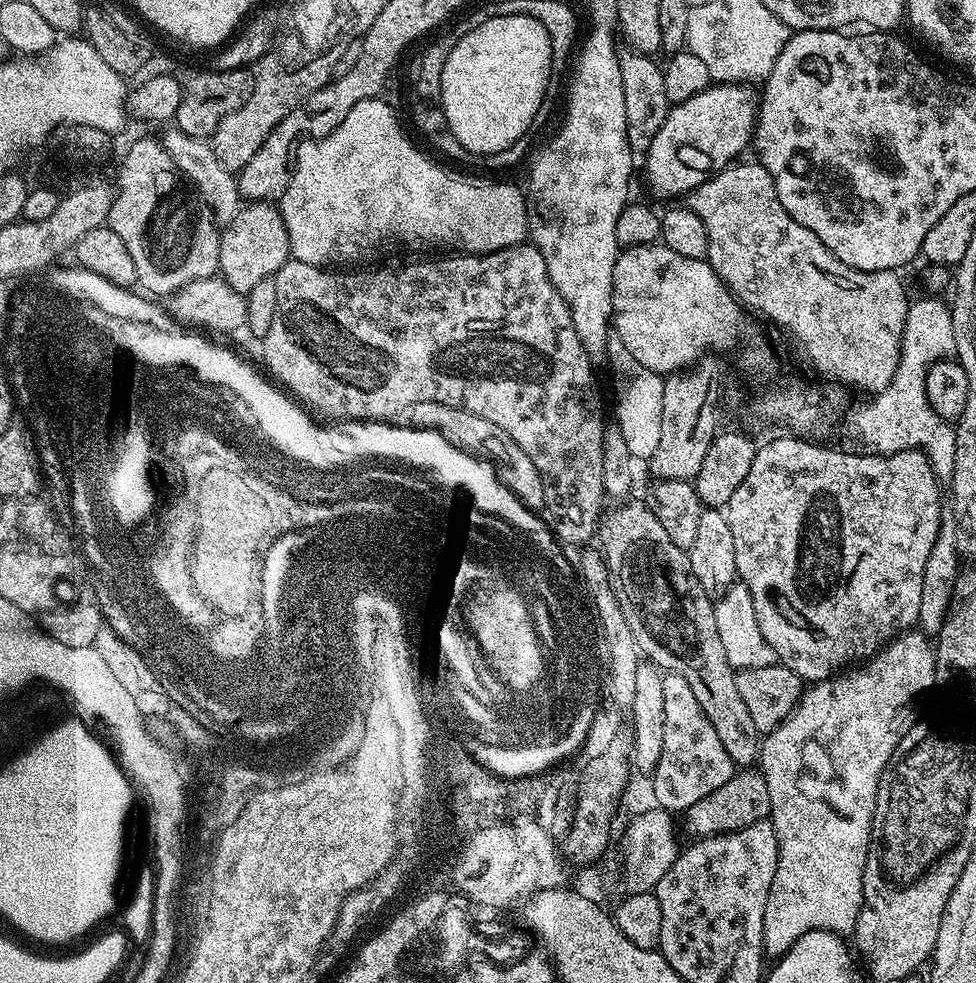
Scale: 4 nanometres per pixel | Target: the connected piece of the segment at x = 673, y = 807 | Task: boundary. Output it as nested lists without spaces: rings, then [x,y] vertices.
[[[664,672],[663,677],[662,695],[666,702],[666,731],[662,738],[662,758],[658,758],[658,766],[656,771],[651,773],[650,780],[652,780],[652,796],[656,799],[653,801],[673,814],[680,814],[685,808],[694,806],[694,802],[706,798],[706,794],[718,790],[718,786],[730,782],[730,778],[738,769],[732,763],[730,754],[726,754],[726,749],[722,747],[714,726],[710,726],[710,718],[706,718],[702,706],[698,706],[698,698],[694,698],[686,678],[673,672]]]

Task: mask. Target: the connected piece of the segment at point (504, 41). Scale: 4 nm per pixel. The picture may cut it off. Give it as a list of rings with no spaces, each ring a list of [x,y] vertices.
[[[489,16],[477,24],[466,38],[450,50],[446,62],[441,66],[442,90],[439,107],[443,109],[445,121],[454,138],[473,157],[507,152],[517,147],[519,140],[528,132],[544,104],[544,91],[548,80],[553,79],[551,70],[551,44],[546,26],[529,16]]]

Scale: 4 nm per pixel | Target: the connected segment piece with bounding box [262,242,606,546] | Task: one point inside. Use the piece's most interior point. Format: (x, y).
(487, 333)

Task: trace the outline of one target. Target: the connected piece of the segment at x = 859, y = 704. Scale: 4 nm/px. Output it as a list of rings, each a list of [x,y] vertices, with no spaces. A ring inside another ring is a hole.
[[[919,630],[902,632],[892,643],[884,645],[871,660],[863,661],[859,666],[853,667],[847,674],[837,674],[830,680],[813,683],[800,697],[795,710],[773,732],[769,732],[763,737],[758,757],[758,768],[764,774],[766,790],[770,794],[770,806],[772,807],[770,819],[780,847],[778,870],[774,874],[774,882],[770,886],[770,894],[766,902],[766,918],[764,919],[765,957],[779,958],[784,956],[790,950],[790,946],[794,946],[794,942],[798,942],[798,938],[802,938],[802,934],[813,932],[819,928],[823,932],[837,934],[855,933],[858,914],[864,901],[864,867],[868,857],[868,844],[872,840],[872,819],[874,818],[874,806],[876,805],[880,775],[890,758],[890,754],[898,746],[898,742],[916,723],[918,719],[916,703],[919,702],[920,696],[926,695],[927,692],[929,695],[933,691],[935,682],[936,654],[933,641]]]

